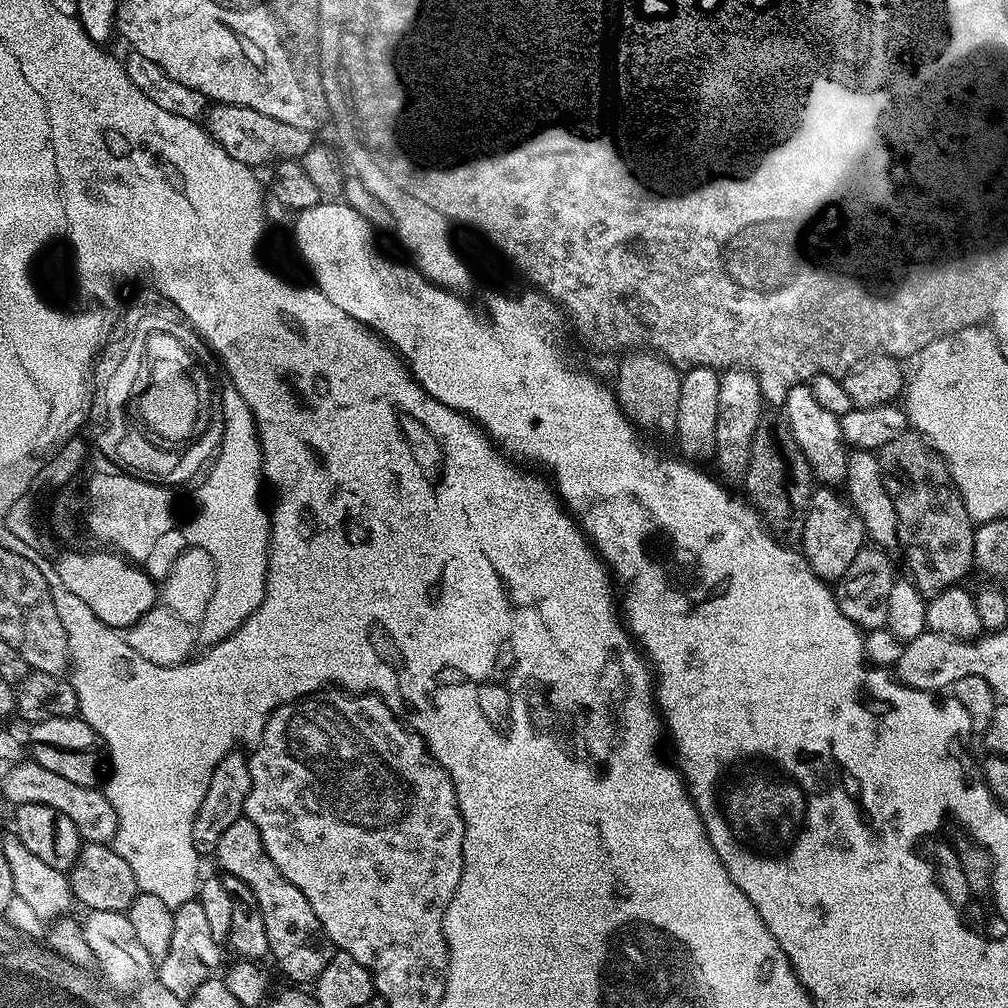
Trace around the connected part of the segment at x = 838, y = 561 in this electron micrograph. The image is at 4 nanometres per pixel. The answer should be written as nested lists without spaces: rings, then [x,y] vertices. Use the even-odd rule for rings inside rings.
[[[820,486],[809,495],[804,514],[804,529],[798,537],[799,543],[804,543],[802,551],[808,560],[808,567],[825,582],[840,580],[842,574],[846,574],[850,562],[854,562],[854,554],[858,554],[858,550],[866,544],[862,518],[847,499],[841,493],[839,496],[832,488],[835,487]]]

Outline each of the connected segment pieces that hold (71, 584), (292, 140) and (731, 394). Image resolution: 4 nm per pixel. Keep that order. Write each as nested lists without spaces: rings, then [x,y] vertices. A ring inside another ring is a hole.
[[[102,546],[84,550],[84,552],[76,552],[56,570],[54,578],[61,579],[64,591],[71,592],[77,600],[80,600],[81,604],[85,604],[96,621],[105,626],[105,631],[112,631],[120,638],[128,638],[129,633],[136,628],[142,616],[146,615],[154,606],[154,590],[152,590],[150,582],[146,580],[148,574],[144,572],[144,566],[142,564],[140,566],[122,566],[114,558],[105,558]]]
[[[216,104],[210,112],[212,122],[208,125],[209,135],[221,148],[224,148],[230,154],[232,160],[242,162],[251,168],[258,167],[258,164],[264,164],[272,159],[274,154],[276,158],[283,159],[300,159],[314,143],[312,132],[302,130],[301,127],[290,126],[289,123],[278,122],[277,119],[270,118],[269,115],[259,114],[256,110],[250,110],[249,107],[240,107],[237,104]]]
[[[732,366],[720,372],[718,386],[718,422],[714,426],[716,451],[714,461],[728,476],[743,477],[750,462],[754,430],[766,412],[766,401],[760,393],[760,377],[744,366]]]

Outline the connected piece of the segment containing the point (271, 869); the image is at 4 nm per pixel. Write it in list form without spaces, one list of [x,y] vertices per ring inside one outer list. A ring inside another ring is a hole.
[[[243,818],[234,821],[226,830],[226,834],[222,834],[222,838],[218,838],[214,855],[216,855],[217,862],[224,867],[223,871],[227,875],[242,878],[242,882],[246,882],[246,886],[250,886],[250,894],[254,894],[254,898],[258,898],[258,906],[262,910],[262,922],[266,922],[266,938],[271,959],[276,959],[277,966],[290,979],[300,983],[297,985],[304,986],[307,980],[308,983],[317,980],[322,974],[322,970],[326,970],[326,962],[330,962],[332,957],[334,951],[332,939],[326,934],[322,922],[318,922],[318,914],[314,914],[310,902],[306,902],[306,894],[302,894],[302,890],[298,890],[298,886],[291,884],[278,870],[278,866],[274,866],[270,854],[266,854],[266,846],[262,846],[258,826],[254,826],[254,822]]]

